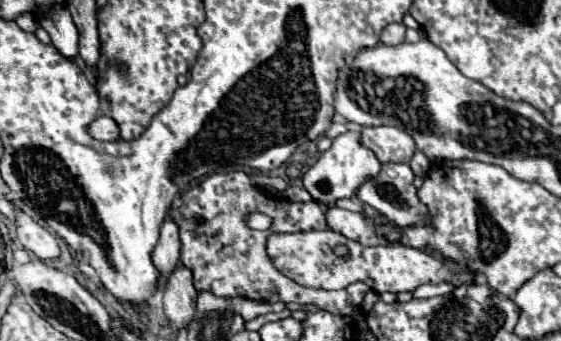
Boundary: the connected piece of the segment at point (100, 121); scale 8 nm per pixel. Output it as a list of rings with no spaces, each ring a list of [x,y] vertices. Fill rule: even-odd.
[[[102,115],[96,121],[92,121],[90,135],[98,141],[118,141],[120,139],[120,129],[118,129],[118,123],[112,117]]]

